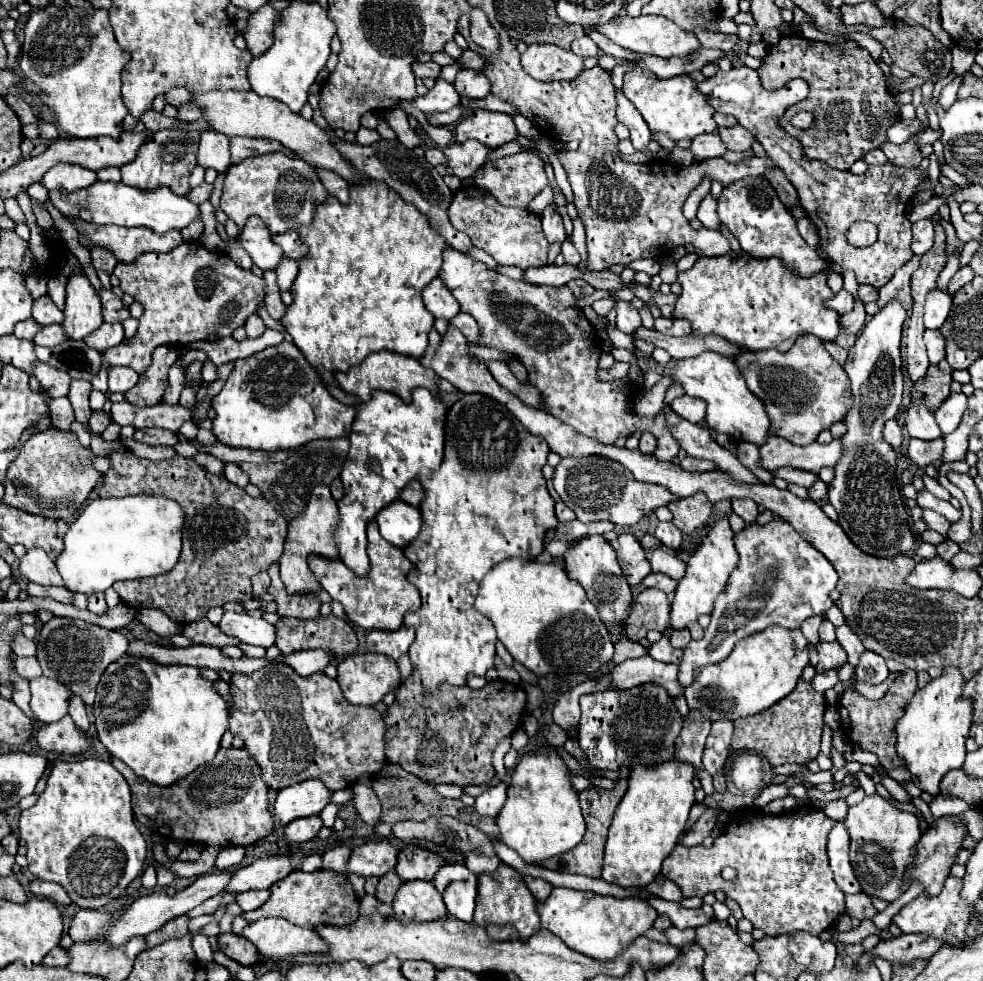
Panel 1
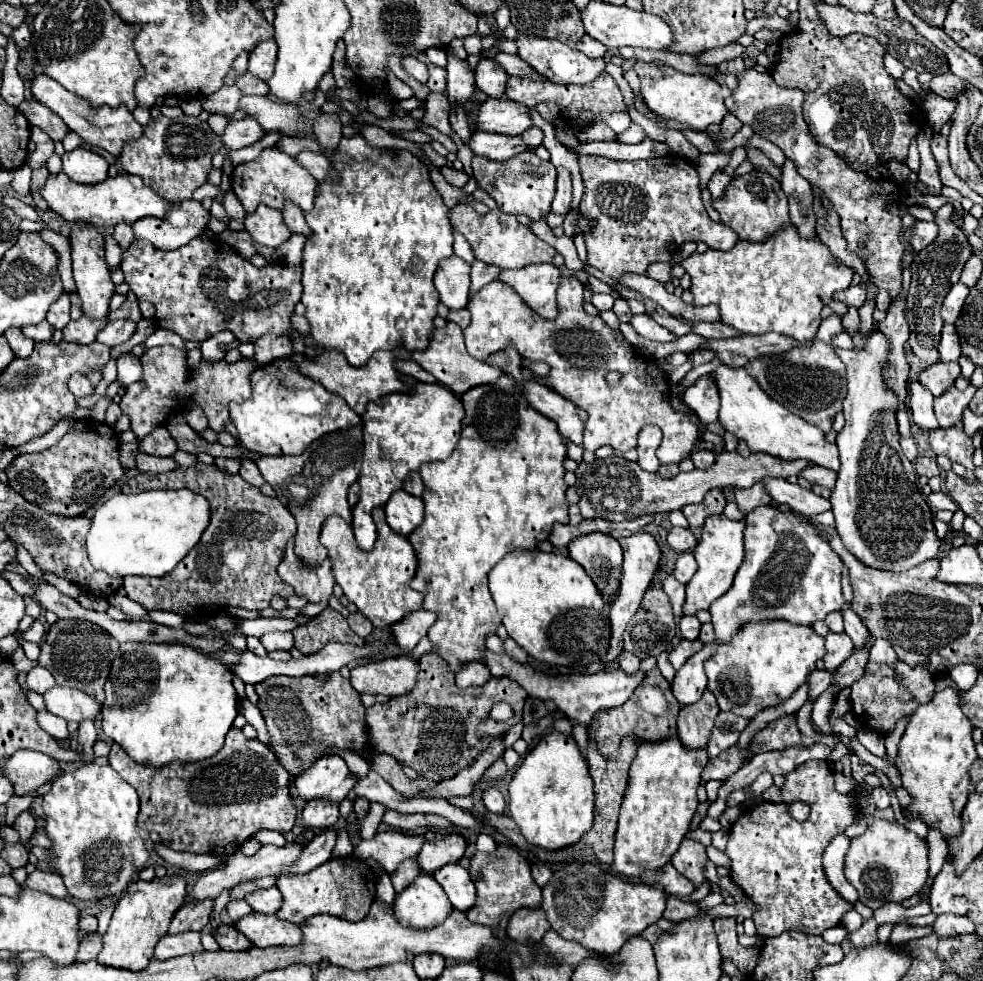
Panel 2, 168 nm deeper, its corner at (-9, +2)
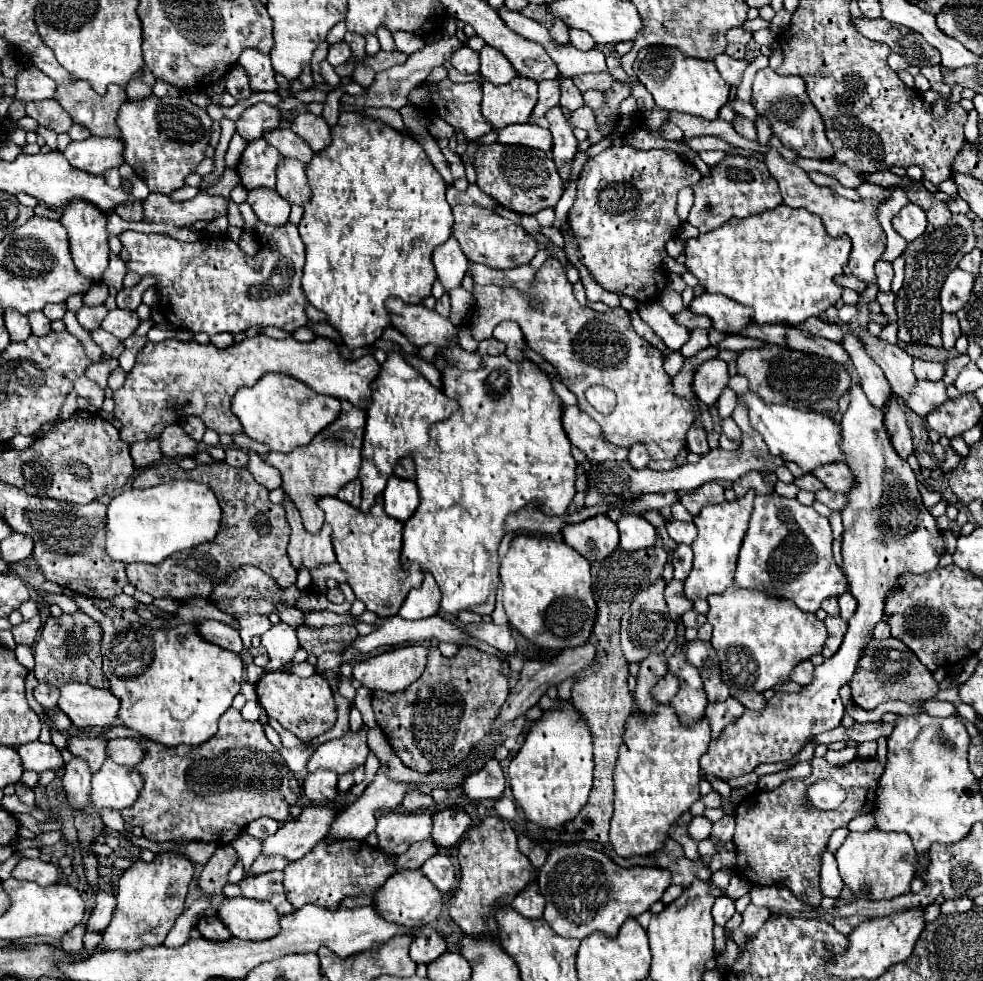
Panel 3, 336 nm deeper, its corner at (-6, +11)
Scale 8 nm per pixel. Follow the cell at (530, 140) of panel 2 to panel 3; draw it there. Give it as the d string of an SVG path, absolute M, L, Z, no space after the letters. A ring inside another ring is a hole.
M544 80L544 82L540 82L538 84L538 94L540 94L540 98L538 98L538 104L536 104L536 108L534 108L532 116L530 116L530 122L534 122L536 118L544 116L548 108L558 106L558 102L560 102L558 80Z

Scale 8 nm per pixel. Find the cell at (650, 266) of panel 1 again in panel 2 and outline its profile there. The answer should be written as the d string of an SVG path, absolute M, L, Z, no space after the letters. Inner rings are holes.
M795 227L783 229L763 243L737 241L737 245L729 251L707 249L705 253L693 253L687 259L671 261L671 265L681 265L691 275L691 293L695 297L693 305L717 305L721 323L749 335L775 331L779 335L793 337L799 343L811 341L815 337L821 325L823 307L829 307L839 317L847 313L847 305L835 301L833 293L849 287L853 279L853 269L849 269L847 265L835 265L831 251L819 239L801 239Z

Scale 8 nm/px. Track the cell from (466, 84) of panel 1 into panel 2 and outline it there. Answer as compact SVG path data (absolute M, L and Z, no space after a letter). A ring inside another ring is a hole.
M483 57L475 69L475 85L489 97L501 97L505 93L507 73L499 63Z

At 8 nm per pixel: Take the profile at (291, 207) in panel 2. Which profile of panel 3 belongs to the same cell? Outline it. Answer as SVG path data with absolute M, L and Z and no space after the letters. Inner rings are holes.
M282 158L282 164L278 164L276 190L290 204L304 204L310 196L304 170L306 170L306 164L302 164L300 160Z

